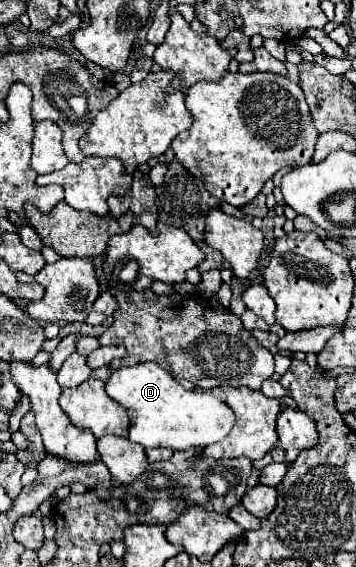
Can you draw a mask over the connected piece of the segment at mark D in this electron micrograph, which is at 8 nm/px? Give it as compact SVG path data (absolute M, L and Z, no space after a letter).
M142 362L112 372L110 380L106 382L106 394L128 408L128 440L138 442L144 448L204 448L220 442L234 426L234 414L222 400L210 392L186 390L154 362Z

